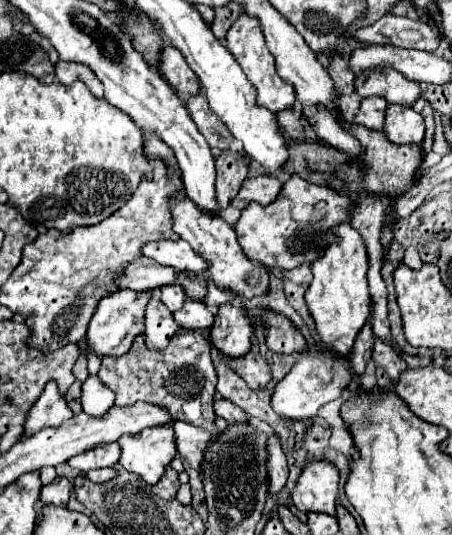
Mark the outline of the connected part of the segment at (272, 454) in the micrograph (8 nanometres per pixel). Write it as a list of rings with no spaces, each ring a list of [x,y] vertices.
[[[272,433],[266,443],[266,469],[270,475],[270,493],[276,495],[282,491],[286,479],[288,479],[288,465],[286,457],[282,453],[282,447],[278,445],[278,433]]]

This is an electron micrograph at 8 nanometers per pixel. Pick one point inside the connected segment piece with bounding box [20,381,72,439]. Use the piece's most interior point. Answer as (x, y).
(50, 410)

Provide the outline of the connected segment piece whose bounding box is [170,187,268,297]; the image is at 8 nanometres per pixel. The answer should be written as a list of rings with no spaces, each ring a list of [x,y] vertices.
[[[178,189],[176,193],[170,195],[170,211],[172,211],[172,225],[174,231],[188,241],[194,251],[198,255],[202,255],[206,261],[210,261],[210,269],[208,275],[216,281],[218,287],[222,289],[232,289],[234,293],[246,295],[246,297],[254,297],[254,295],[262,295],[268,291],[268,271],[262,263],[254,263],[250,261],[240,243],[238,243],[238,235],[236,231],[218,215],[218,217],[210,217],[204,209],[198,209],[198,205],[194,205],[188,197],[186,197],[186,189]]]

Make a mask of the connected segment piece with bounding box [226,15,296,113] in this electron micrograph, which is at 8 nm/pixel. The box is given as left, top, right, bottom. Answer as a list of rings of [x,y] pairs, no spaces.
[[[242,15],[230,27],[230,31],[226,35],[226,47],[234,55],[234,59],[240,63],[240,67],[246,73],[248,81],[254,85],[254,89],[256,89],[256,105],[258,107],[266,107],[270,113],[278,113],[278,111],[284,111],[284,109],[294,107],[294,103],[296,103],[294,87],[278,77],[276,67],[274,67],[274,57],[272,57],[272,53],[268,51],[268,47],[264,43],[264,37],[262,37],[258,19],[248,17],[248,15]]]

